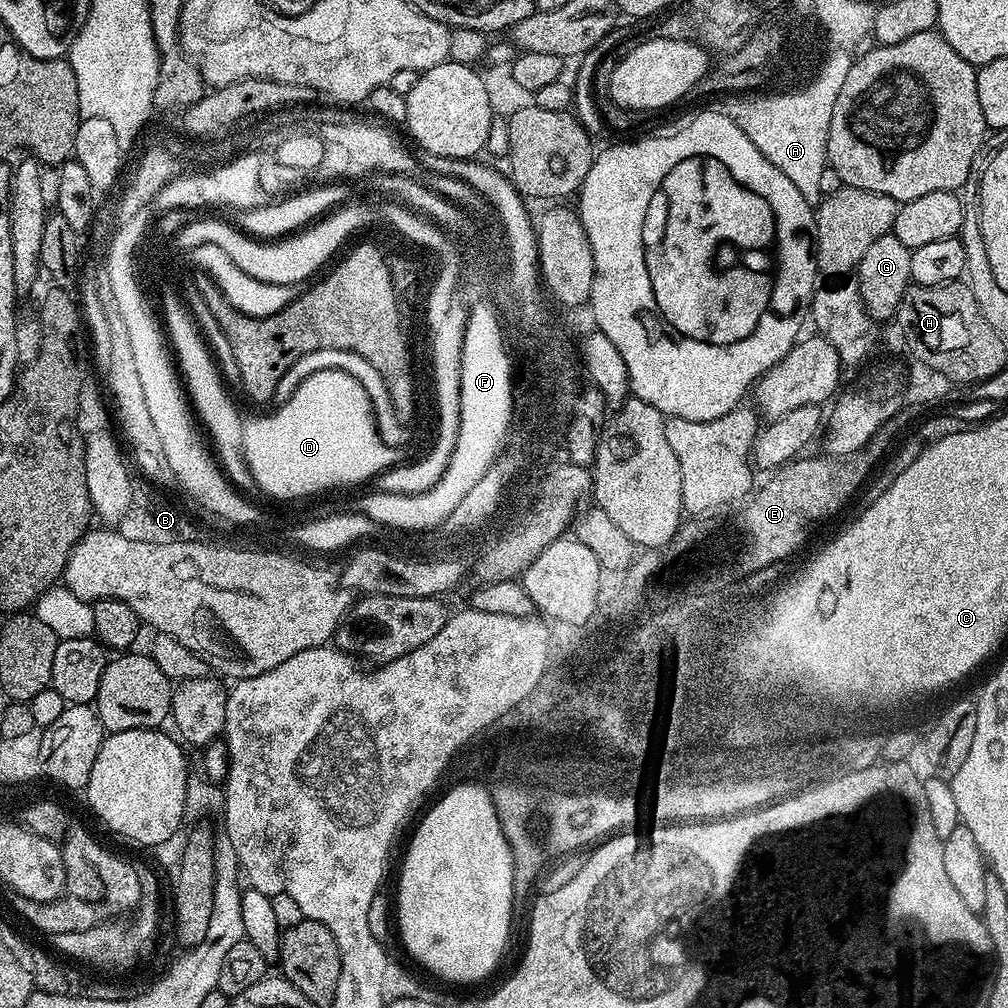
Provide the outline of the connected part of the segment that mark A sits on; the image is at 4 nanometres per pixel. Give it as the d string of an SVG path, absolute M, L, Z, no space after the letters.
M833 56L818 80L794 88L788 96L767 95L755 97L753 104L734 114L736 125L756 146L760 153L777 166L786 178L802 193L813 208L823 200L821 190L822 173L828 166L828 140L830 119L833 118L834 103L846 82L850 65L846 58Z

